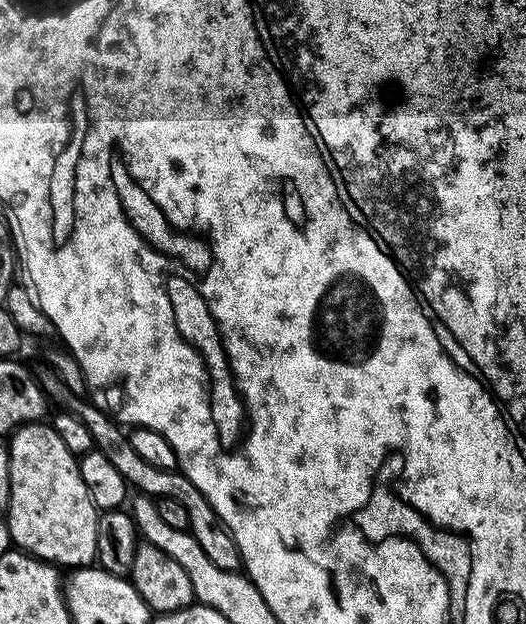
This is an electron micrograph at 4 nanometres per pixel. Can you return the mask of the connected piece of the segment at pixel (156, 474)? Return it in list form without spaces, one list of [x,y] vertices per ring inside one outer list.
[[[49,365],[42,366],[39,368],[36,366],[33,374],[35,380],[39,382],[43,394],[47,396],[52,404],[60,403],[63,406],[60,408],[64,412],[75,415],[87,426],[91,434],[92,444],[98,451],[105,453],[105,457],[109,457],[109,461],[118,469],[121,477],[125,477],[127,484],[134,488],[136,492],[150,495],[155,499],[173,497],[173,501],[185,505],[185,513],[189,513],[190,533],[197,541],[197,545],[201,545],[201,549],[205,549],[205,557],[209,557],[209,561],[213,561],[213,565],[217,565],[217,569],[239,571],[241,560],[237,545],[233,541],[229,529],[221,521],[221,517],[217,517],[213,505],[209,505],[209,501],[201,493],[201,489],[197,489],[197,485],[193,485],[193,481],[189,481],[183,475],[183,472],[178,469],[170,471],[169,469],[157,469],[157,465],[149,465],[149,461],[144,461],[133,450],[131,440],[125,434],[124,428],[108,412],[96,407],[94,403],[86,398],[74,395],[67,384],[61,381],[61,377],[53,368]]]

